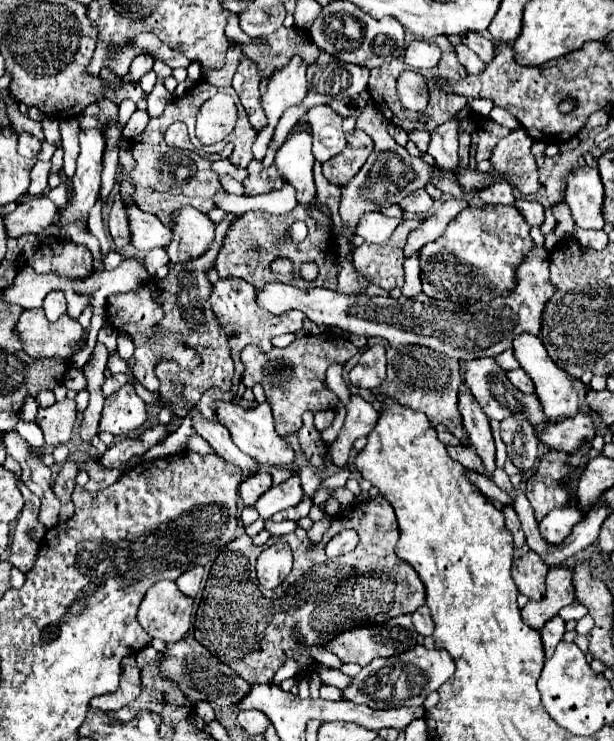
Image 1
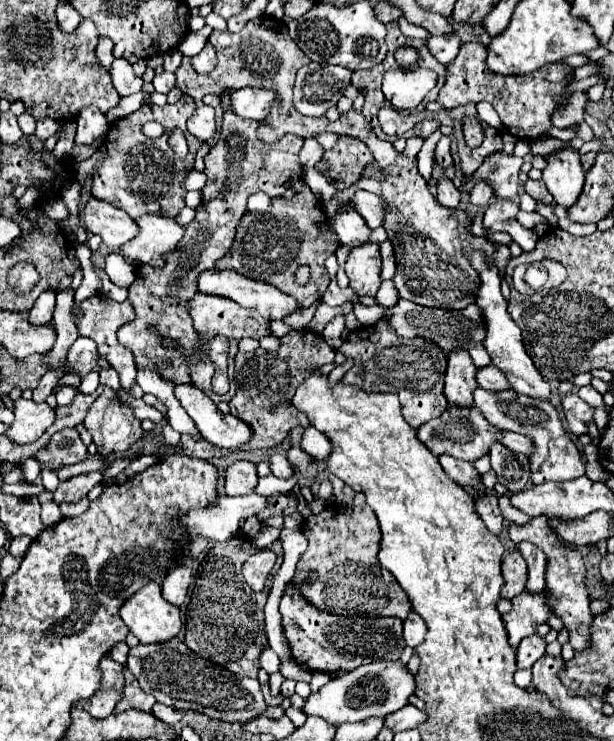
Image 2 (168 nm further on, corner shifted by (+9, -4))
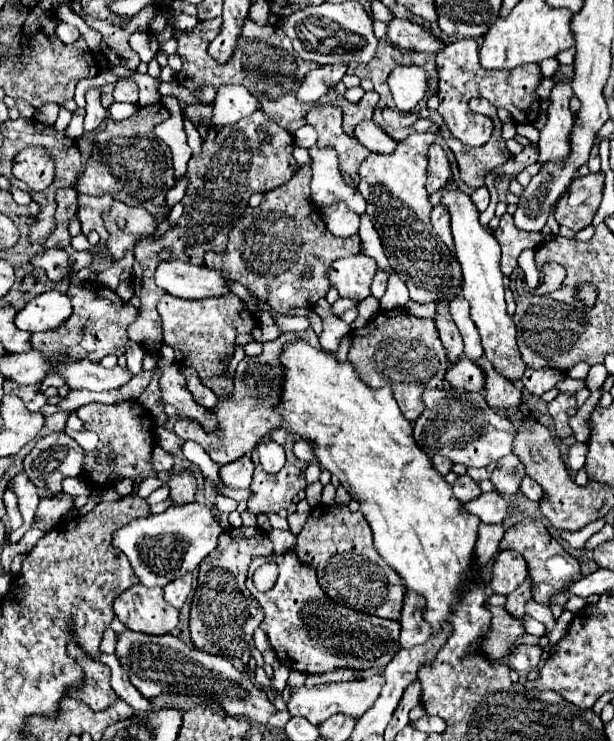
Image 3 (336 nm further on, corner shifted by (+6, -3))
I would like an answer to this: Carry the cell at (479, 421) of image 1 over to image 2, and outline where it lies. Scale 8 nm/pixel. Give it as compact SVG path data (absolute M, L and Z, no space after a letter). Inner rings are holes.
M453 350L445 372L445 396L451 406L471 408L473 390L477 388L477 366L471 362L467 350Z

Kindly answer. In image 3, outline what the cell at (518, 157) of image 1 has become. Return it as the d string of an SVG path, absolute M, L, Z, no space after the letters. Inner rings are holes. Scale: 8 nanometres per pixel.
M378 271L374 275L374 281L372 281L372 297L382 299L384 291L386 291L386 279L388 279L388 273L384 273L384 271Z

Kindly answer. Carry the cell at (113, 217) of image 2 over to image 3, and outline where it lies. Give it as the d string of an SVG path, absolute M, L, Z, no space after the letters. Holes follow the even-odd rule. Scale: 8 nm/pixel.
M78 195L76 219L82 225L82 233L84 235L88 235L90 231L98 231L98 235L100 235L102 241L108 239L108 231L104 227L102 213L110 207L110 203L112 203L112 197L110 195L98 195L98 197Z

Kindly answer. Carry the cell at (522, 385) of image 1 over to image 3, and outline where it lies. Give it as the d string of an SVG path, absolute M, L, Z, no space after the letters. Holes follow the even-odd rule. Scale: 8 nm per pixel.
M462 357L462 361L454 361L454 365L448 365L444 381L448 381L454 389L466 389L466 391L484 389L482 369L472 361L466 361L466 357Z

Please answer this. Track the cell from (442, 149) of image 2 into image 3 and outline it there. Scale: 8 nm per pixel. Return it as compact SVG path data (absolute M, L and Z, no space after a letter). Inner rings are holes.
M432 143L428 149L428 181L426 181L426 191L428 195L436 193L438 189L446 187L446 183L452 179L450 163L446 159L446 153L440 145Z

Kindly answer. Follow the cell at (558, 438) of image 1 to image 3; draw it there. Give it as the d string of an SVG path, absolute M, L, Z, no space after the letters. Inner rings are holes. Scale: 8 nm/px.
M428 389L422 395L424 411L414 421L414 439L418 447L428 455L448 457L452 463L462 463L466 467L486 467L494 465L498 459L512 453L514 427L508 419L492 411L482 393L466 393L466 389Z

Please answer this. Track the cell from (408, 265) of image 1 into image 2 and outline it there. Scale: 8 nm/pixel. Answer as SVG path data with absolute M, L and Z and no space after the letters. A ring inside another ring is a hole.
M391 280L391 282L383 282L375 298L377 298L379 304L385 306L385 308L395 306L395 302L399 300L399 290L395 290L395 282L393 282L393 280Z

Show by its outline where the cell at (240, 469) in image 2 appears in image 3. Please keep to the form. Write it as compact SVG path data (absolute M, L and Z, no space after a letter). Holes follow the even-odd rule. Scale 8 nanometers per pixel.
M246 455L246 457L240 457L238 461L232 461L220 467L220 481L230 487L248 489L252 483L252 471L254 471L254 463L250 455Z

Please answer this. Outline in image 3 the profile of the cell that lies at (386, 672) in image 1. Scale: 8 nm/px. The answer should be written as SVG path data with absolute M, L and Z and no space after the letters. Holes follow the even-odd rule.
M384 675L354 681L354 683L326 683L326 685L314 685L314 687L298 687L298 689L288 687L290 701L286 705L288 705L290 715L306 717L314 725L320 725L322 721L326 721L334 713L344 713L344 715L350 715L354 719L360 719L374 705L376 697L380 695L382 685L384 685Z

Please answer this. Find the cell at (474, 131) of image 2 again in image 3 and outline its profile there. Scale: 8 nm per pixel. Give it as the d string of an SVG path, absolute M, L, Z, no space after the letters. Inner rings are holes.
M458 39L454 43L448 43L446 49L440 49L436 53L436 67L438 67L438 97L440 97L438 113L442 115L450 133L456 139L460 139L466 147L480 147L490 139L490 119L486 115L476 115L468 107L468 101L474 97L488 99L494 107L506 109L516 123L532 123L538 117L536 103L540 103L540 99L534 95L534 89L542 81L538 65L524 65L512 69L510 73L484 71L478 63L476 41Z

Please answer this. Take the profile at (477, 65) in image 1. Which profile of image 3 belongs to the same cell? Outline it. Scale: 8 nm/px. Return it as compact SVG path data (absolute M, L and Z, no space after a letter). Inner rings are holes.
M394 17L388 23L386 33L394 45L404 47L408 51L432 51L432 53L436 53L444 47L442 39L438 39L430 31L424 31L418 23L412 23L408 19Z

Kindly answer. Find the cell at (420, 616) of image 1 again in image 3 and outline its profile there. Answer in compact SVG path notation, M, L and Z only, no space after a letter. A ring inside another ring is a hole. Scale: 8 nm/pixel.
M406 591L402 613L398 619L402 625L400 645L406 649L422 645L432 635L430 623L422 617L422 609L424 609L422 597L418 597L418 593L414 593L414 591Z

